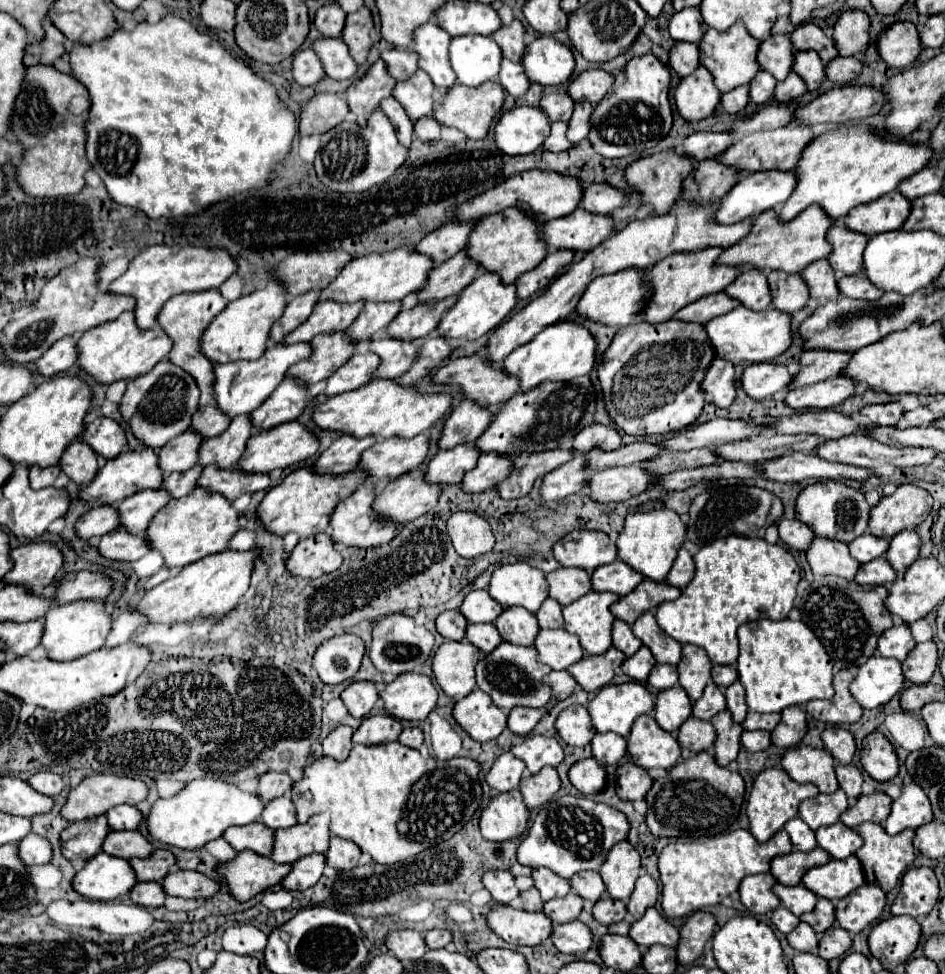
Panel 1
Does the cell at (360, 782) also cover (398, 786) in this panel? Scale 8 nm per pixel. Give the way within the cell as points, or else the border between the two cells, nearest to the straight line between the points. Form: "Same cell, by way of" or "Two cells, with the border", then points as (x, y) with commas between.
Same cell, by way of (379, 784)

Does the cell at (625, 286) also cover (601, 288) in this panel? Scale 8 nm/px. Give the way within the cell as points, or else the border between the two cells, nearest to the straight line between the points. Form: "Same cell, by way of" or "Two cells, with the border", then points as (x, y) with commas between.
Same cell, by way of (617, 290)

